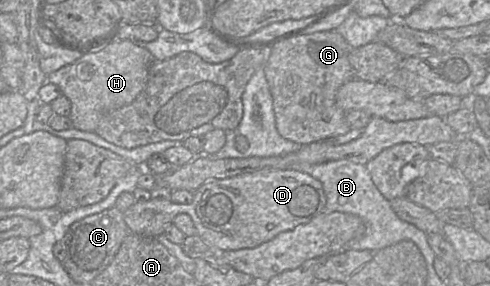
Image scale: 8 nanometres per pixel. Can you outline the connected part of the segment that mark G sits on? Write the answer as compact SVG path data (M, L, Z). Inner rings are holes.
M330 30L297 35L268 50L263 69L273 99L276 128L283 138L309 145L351 130L346 111L336 103L339 88L355 78L349 62L351 49L336 30Z

